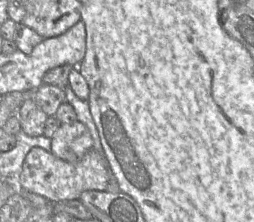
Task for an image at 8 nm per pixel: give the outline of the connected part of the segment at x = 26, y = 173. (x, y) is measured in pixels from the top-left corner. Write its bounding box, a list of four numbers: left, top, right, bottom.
[17,147,112,203]

